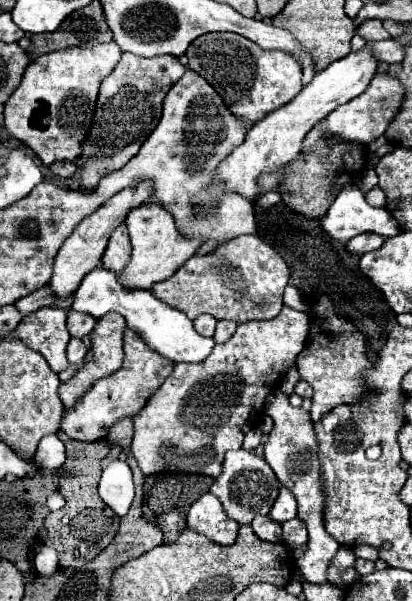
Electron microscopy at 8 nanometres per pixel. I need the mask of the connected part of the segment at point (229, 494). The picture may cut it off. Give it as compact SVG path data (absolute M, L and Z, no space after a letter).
M241 448L241 450L225 454L223 470L219 478L215 478L215 482L211 484L211 494L215 494L221 500L223 510L229 518L233 518L239 524L251 524L251 520L257 514L269 514L279 494L279 480L263 458Z

